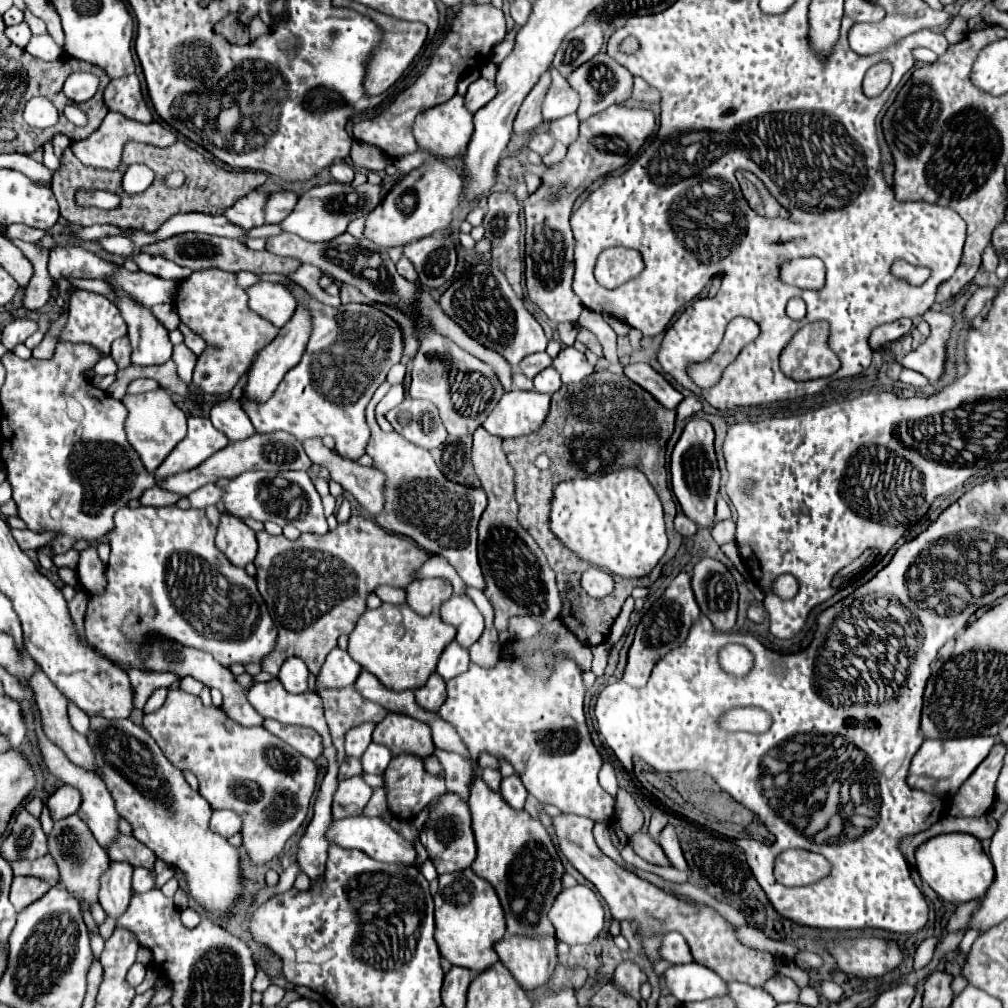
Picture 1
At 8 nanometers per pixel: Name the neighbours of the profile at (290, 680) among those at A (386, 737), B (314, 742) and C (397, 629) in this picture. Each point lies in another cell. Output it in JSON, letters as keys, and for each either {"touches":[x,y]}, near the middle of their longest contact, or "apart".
{"A":"apart","B":"apart","C":"apart"}

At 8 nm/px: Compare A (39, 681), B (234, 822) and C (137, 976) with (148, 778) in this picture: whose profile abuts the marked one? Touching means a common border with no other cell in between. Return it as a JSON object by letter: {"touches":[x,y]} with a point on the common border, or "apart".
{"A":{"touches":[92,752]},"B":{"touches":[212,829]},"C":"apart"}

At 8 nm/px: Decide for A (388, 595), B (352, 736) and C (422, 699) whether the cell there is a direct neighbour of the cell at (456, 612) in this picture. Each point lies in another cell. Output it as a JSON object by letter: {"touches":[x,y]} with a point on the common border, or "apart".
{"A":"apart","B":"apart","C":"apart"}

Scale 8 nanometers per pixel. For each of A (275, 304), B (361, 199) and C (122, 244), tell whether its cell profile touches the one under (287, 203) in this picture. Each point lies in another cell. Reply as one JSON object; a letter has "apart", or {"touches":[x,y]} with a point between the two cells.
{"A":"apart","B":{"touches":[292,209]},"C":"apart"}

